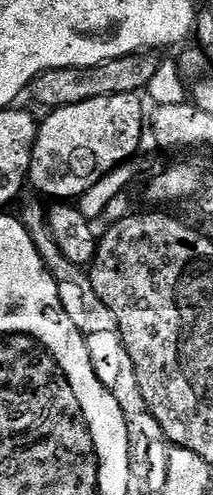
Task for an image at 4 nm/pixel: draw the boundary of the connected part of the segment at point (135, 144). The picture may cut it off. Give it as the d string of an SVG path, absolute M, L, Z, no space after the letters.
M138 94L96 96L96 100L84 100L84 104L68 104L68 108L51 110L41 119L36 144L32 152L32 164L28 175L29 185L35 186L43 199L77 200L92 184L104 180L117 166L125 166L142 149L142 130L148 124L148 110L142 107Z

